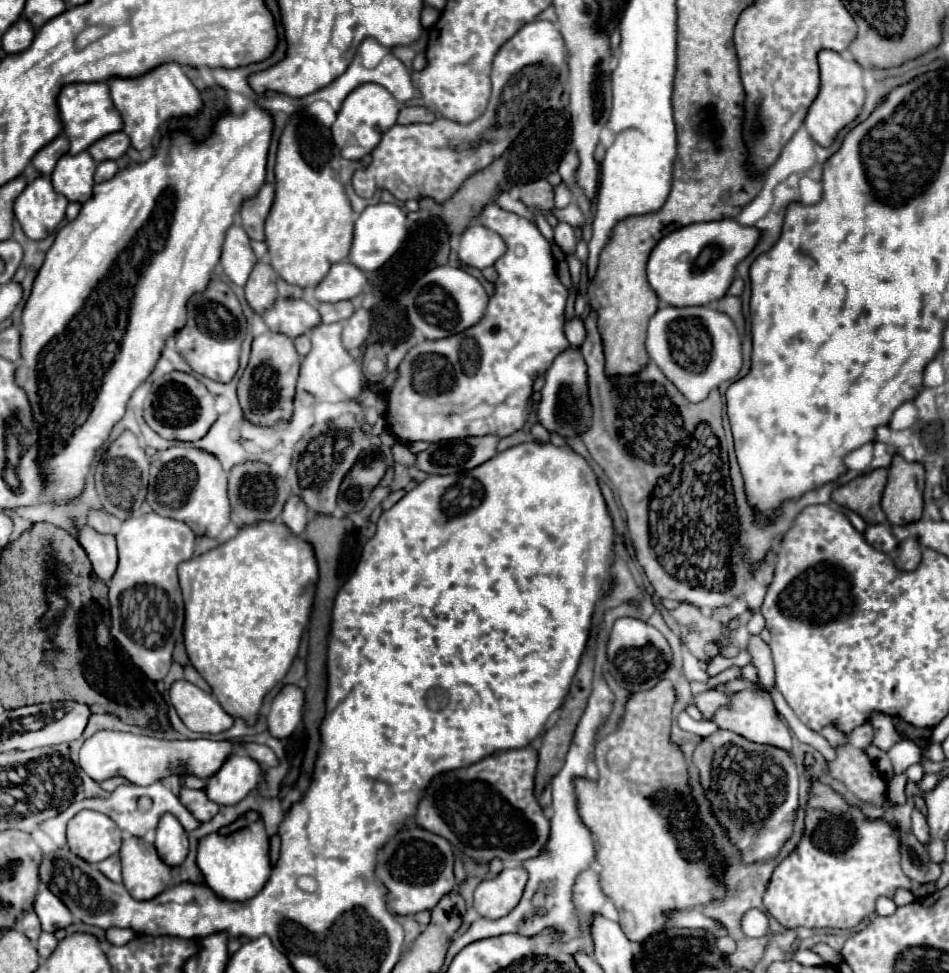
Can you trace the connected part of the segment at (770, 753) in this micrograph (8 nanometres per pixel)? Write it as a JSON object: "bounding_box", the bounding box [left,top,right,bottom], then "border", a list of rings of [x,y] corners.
{"bounding_box":[693,730,797,862],"border":[[[719,730],[699,742],[693,762],[701,770],[701,784],[719,822],[729,830],[743,860],[763,862],[775,858],[791,836],[797,810],[797,770],[791,756],[779,752],[779,748],[751,744],[739,734]]]}

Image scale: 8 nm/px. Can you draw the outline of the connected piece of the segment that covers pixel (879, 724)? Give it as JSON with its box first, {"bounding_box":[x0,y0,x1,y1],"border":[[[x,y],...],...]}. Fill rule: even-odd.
{"bounding_box":[869,714,901,752],"border":[[[873,714],[869,722],[871,722],[873,728],[875,728],[873,744],[875,744],[877,748],[881,748],[881,750],[887,752],[895,742],[901,740],[901,736],[897,734],[897,730],[895,730],[895,726],[893,726],[893,720],[891,720],[889,716],[885,716],[885,714]]]}

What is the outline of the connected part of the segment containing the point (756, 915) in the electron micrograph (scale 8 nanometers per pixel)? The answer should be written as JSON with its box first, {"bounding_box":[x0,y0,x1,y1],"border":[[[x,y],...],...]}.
{"bounding_box":[741,910,769,936],"border":[[[749,910],[743,916],[741,928],[747,936],[765,936],[769,932],[769,922],[767,922],[767,916],[761,910]]]}

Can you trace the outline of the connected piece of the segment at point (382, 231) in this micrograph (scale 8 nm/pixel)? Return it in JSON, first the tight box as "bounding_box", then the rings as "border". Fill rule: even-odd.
{"bounding_box":[347,202,407,272],"border":[[[381,202],[381,204],[375,204],[375,206],[367,206],[355,222],[353,246],[351,246],[347,260],[363,272],[373,272],[373,270],[381,268],[401,248],[401,244],[407,236],[405,224],[407,224],[407,216],[395,204],[383,204]]]}

